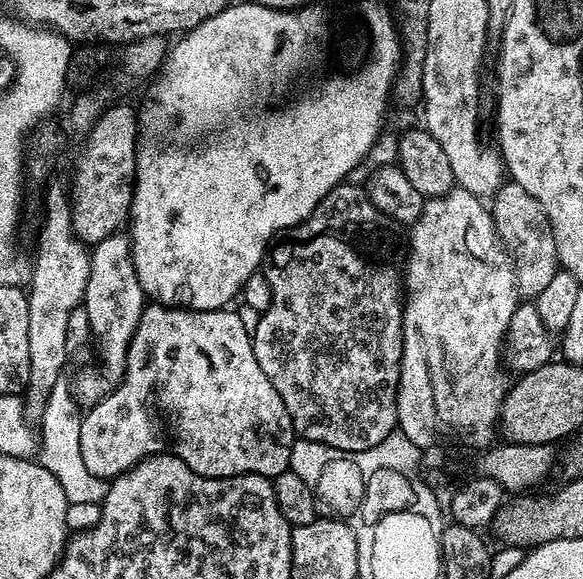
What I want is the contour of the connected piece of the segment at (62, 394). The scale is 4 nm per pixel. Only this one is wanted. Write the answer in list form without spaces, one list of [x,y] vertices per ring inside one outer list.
[[[63,377],[58,378],[47,397],[47,403],[44,404],[39,418],[40,448],[37,459],[51,475],[55,475],[55,479],[63,487],[65,500],[73,507],[93,503],[94,505],[100,504],[108,489],[108,482],[104,478],[91,475],[87,467],[84,466],[79,444],[82,416],[80,404],[74,397],[68,380]]]

